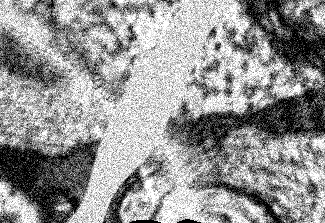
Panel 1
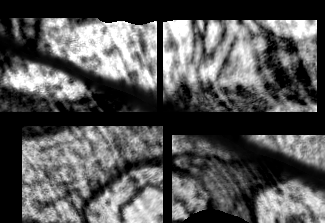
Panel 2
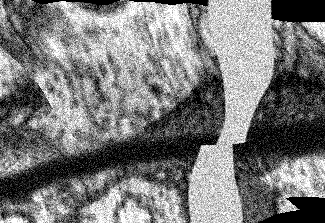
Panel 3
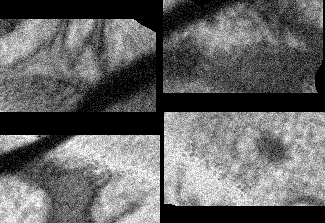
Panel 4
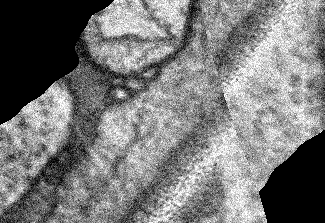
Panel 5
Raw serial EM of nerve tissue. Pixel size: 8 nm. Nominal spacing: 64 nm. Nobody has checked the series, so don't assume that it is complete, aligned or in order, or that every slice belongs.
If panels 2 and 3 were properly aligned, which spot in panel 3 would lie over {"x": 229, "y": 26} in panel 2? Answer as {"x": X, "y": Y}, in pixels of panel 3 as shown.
{"x": 285, "y": 31}

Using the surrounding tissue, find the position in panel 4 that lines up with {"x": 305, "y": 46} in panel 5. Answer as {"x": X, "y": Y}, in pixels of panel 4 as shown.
{"x": 238, "y": 15}

